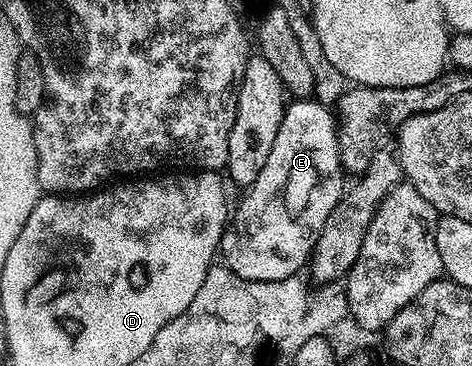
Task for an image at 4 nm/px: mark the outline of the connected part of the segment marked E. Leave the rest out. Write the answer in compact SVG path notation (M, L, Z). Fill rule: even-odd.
M293 99L286 104L285 114L279 124L278 135L275 136L275 143L271 148L267 163L264 164L262 171L259 172L258 178L255 179L252 186L244 190L245 198L238 205L235 205L231 213L231 220L226 224L225 233L221 237L219 257L220 260L225 260L222 261L224 268L230 269L235 276L242 277L248 281L282 281L288 277L298 276L308 266L309 259L313 255L313 248L317 242L317 232L323 227L323 223L327 223L327 215L331 215L331 211L335 211L341 194L347 188L346 174L341 168L341 156L337 150L337 130L337 123L330 106L320 105L316 99Z

